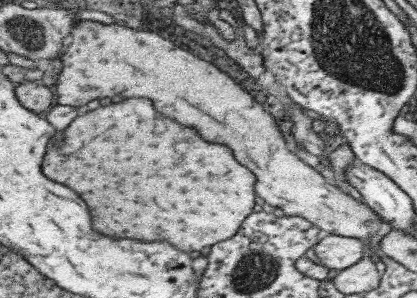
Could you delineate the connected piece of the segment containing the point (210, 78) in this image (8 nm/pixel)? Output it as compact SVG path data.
M93 20L77 21L67 38L66 48L63 50L62 70L56 83L58 94L57 105L81 105L91 103L95 99L117 97L123 95L131 97L147 97L155 103L157 111L165 117L171 117L187 127L193 127L201 133L205 141L221 143L257 175L257 195L267 205L278 207L285 215L296 215L316 225L319 229L341 237L351 237L365 240L371 235L371 223L381 223L380 219L363 202L343 194L340 190L323 180L319 170L307 165L293 152L285 149L283 137L277 129L275 119L259 103L253 101L233 79L227 77L228 69L216 67L209 61L199 59L197 55L177 47L173 41L161 37L159 33L151 31L137 31L117 24L104 24Z

